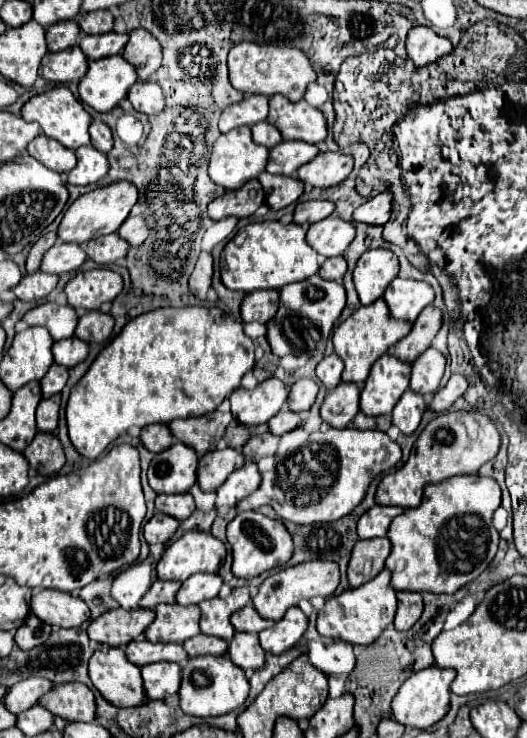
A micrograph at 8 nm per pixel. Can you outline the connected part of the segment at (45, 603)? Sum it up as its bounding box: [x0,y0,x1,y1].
[30,590,90,628]

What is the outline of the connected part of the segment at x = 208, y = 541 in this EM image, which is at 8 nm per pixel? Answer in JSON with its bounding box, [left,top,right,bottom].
[158,530,226,582]

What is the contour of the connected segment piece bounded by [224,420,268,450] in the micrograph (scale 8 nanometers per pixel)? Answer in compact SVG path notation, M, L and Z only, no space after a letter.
M232 420L230 426L226 428L226 434L224 434L224 444L234 448L234 450L242 450L244 444L252 438L252 436L258 436L258 434L264 434L268 432L268 426L266 424L260 424L260 426L242 426L240 422Z

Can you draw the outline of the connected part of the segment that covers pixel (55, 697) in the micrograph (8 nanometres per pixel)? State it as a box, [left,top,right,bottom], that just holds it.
[38,682,96,722]

